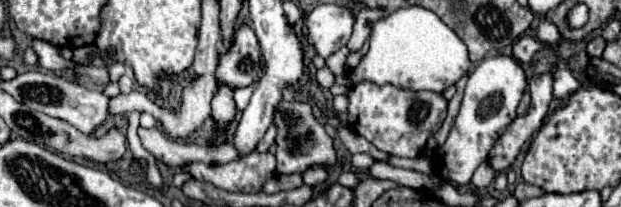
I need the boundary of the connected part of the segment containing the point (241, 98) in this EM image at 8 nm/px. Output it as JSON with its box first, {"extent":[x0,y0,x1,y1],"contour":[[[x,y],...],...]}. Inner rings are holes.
{"extent":[233,87,253,111],"contour":[[[241,87],[241,89],[233,89],[233,101],[235,101],[235,107],[239,111],[243,111],[249,103],[249,97],[253,93],[253,87]]]}

